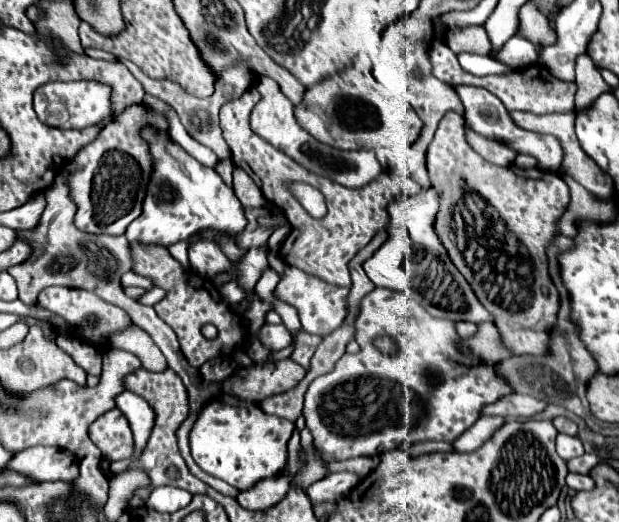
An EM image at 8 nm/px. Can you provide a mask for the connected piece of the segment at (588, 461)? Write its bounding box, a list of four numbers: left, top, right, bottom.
[567,453,599,473]

